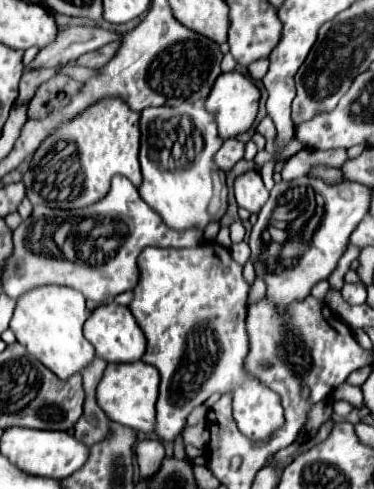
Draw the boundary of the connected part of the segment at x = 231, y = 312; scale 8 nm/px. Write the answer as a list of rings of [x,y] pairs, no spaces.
[[[214,241],[202,243],[196,249],[158,249],[158,247],[148,247],[148,249],[142,251],[138,263],[140,263],[140,283],[134,289],[134,301],[130,303],[130,311],[136,317],[138,325],[142,327],[142,331],[146,335],[146,341],[148,341],[148,347],[146,347],[146,353],[144,353],[142,361],[154,365],[160,371],[160,395],[158,395],[158,401],[156,401],[156,425],[154,425],[154,433],[158,435],[158,439],[174,441],[180,435],[180,431],[184,429],[186,417],[190,415],[190,411],[194,407],[202,405],[212,393],[226,393],[226,391],[230,391],[234,395],[234,421],[236,421],[238,429],[244,435],[248,435],[250,439],[256,439],[256,441],[258,439],[266,439],[268,435],[272,435],[272,431],[276,431],[276,427],[280,427],[284,423],[284,409],[280,405],[280,397],[272,389],[268,389],[262,383],[256,383],[256,379],[248,377],[244,367],[242,367],[244,355],[248,351],[248,335],[246,335],[246,311],[248,311],[248,307],[246,307],[246,299],[248,299],[250,287],[248,287],[248,283],[242,277],[242,267],[232,259],[230,251],[224,249],[222,245],[214,243]]]

